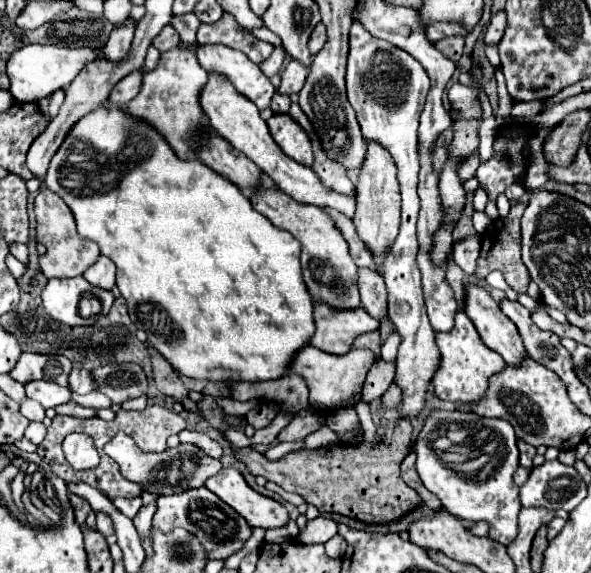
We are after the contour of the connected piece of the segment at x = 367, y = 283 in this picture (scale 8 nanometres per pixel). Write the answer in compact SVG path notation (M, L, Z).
M357 268L357 288L361 306L377 320L385 316L385 282L383 276L369 268Z

